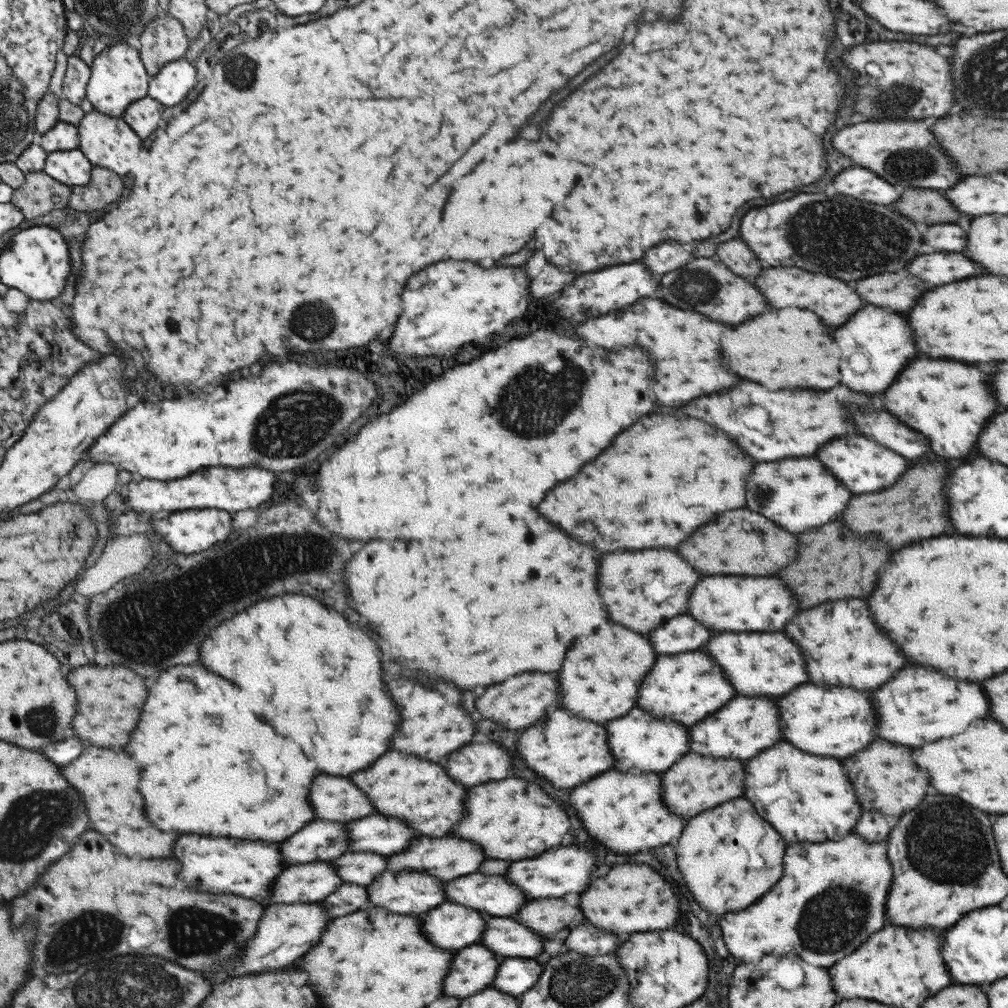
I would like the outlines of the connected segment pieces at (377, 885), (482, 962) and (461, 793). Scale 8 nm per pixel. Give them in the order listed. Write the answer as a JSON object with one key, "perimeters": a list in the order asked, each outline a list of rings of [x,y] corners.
{"perimeters":[[[[386,869],[376,880],[366,886],[368,889],[369,905],[386,908],[395,914],[424,914],[447,903],[444,881],[436,876],[414,869],[392,871]]],[[[479,943],[462,948],[446,976],[444,994],[462,999],[490,988],[502,959]]],[[[392,750],[382,756],[378,764],[352,774],[350,778],[370,797],[377,814],[404,821],[418,836],[446,837],[466,814],[468,787],[456,784],[446,773],[444,765],[418,756],[404,756]]]]}

